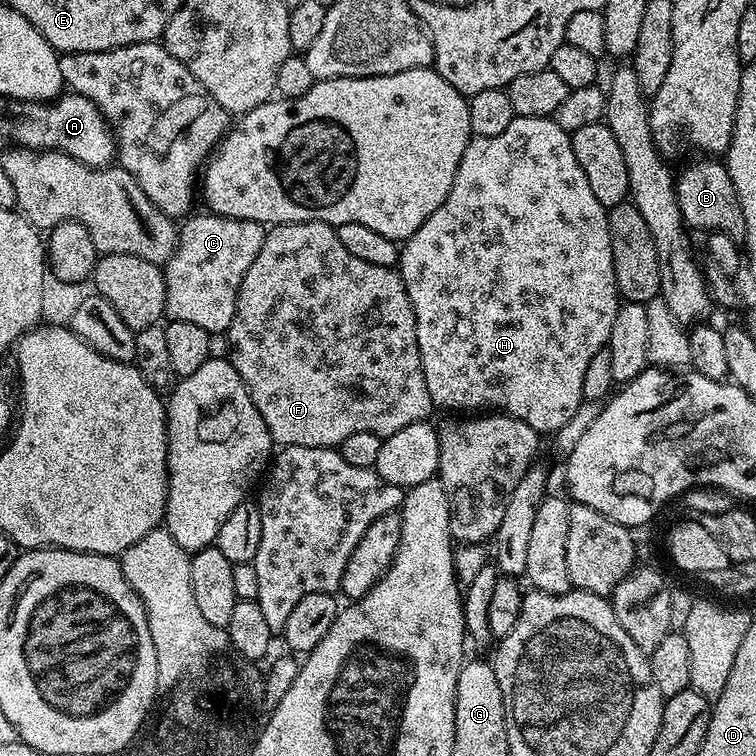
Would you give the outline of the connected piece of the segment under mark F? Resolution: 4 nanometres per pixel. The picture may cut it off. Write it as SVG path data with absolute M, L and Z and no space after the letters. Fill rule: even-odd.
M315 220L314 222L278 224L265 231L262 250L258 250L258 258L250 262L250 270L246 270L246 278L242 278L234 318L230 322L226 335L228 338L227 359L234 366L234 370L238 370L238 378L242 378L258 414L262 414L262 422L266 422L266 430L270 430L273 441L285 448L290 446L336 448L342 442L346 442L350 434L358 434L361 430L378 434L383 438L390 434L398 434L402 426L428 420L431 412L434 412L430 390L426 390L426 374L422 370L422 358L418 350L418 330L414 310L399 271L396 268L374 266L370 262L362 262L362 258L350 254L350 250L346 250L346 246L338 242L335 227L326 222Z

